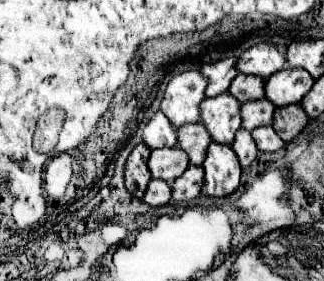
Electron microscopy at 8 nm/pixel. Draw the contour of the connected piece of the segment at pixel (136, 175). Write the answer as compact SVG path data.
M141 142L129 156L127 164L125 164L125 184L127 184L127 190L137 196L137 198L143 198L145 190L147 190L147 184L151 180L151 172L147 168L147 160L149 160L149 154L151 150Z

